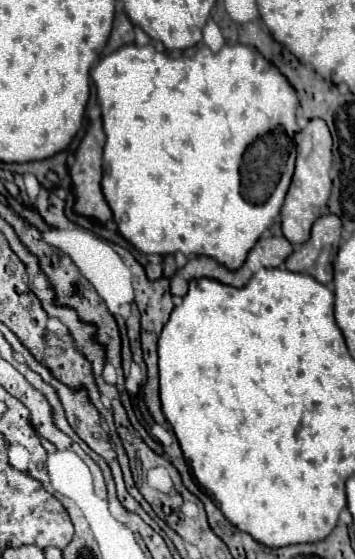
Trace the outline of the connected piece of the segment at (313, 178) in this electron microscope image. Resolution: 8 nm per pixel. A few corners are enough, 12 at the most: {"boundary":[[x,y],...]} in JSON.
{"boundary":[[330,130],[296,136],[296,172],[280,212],[294,246],[308,240],[332,188]]}

